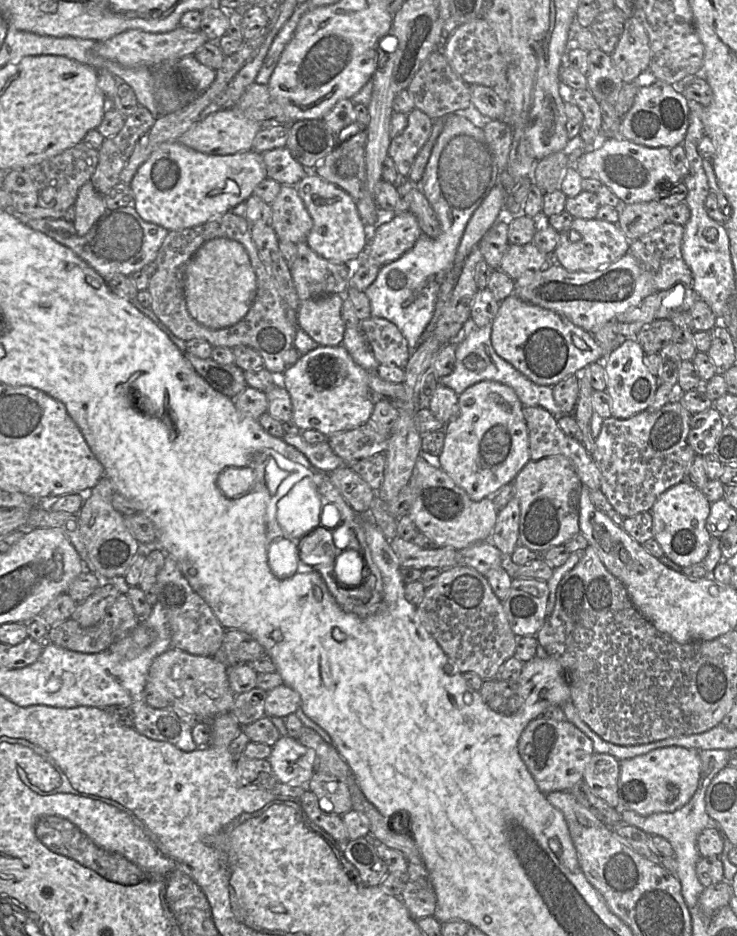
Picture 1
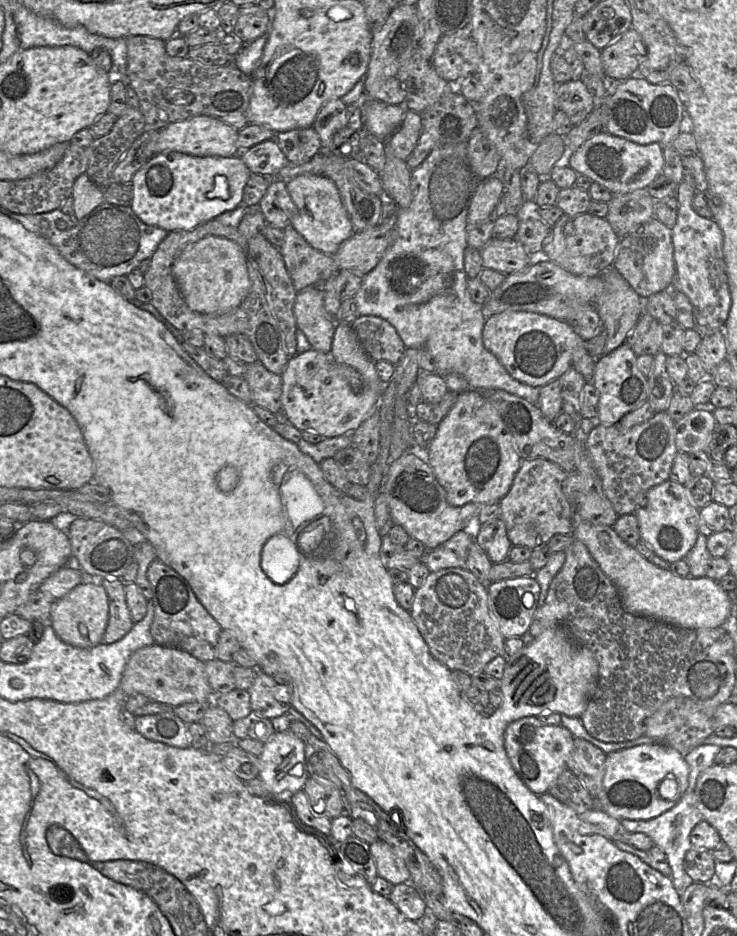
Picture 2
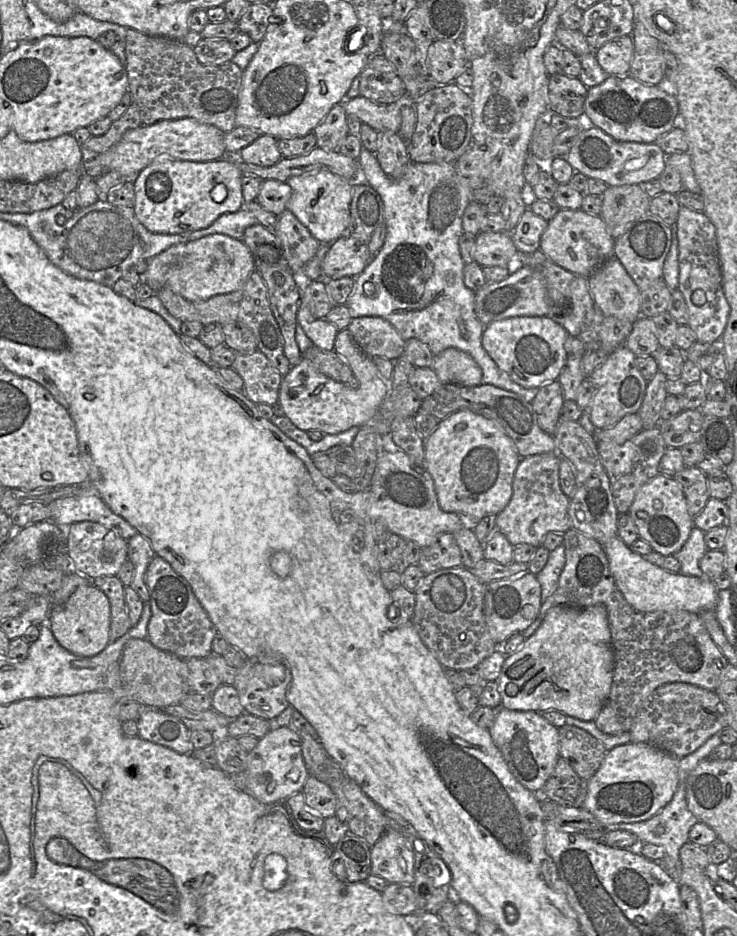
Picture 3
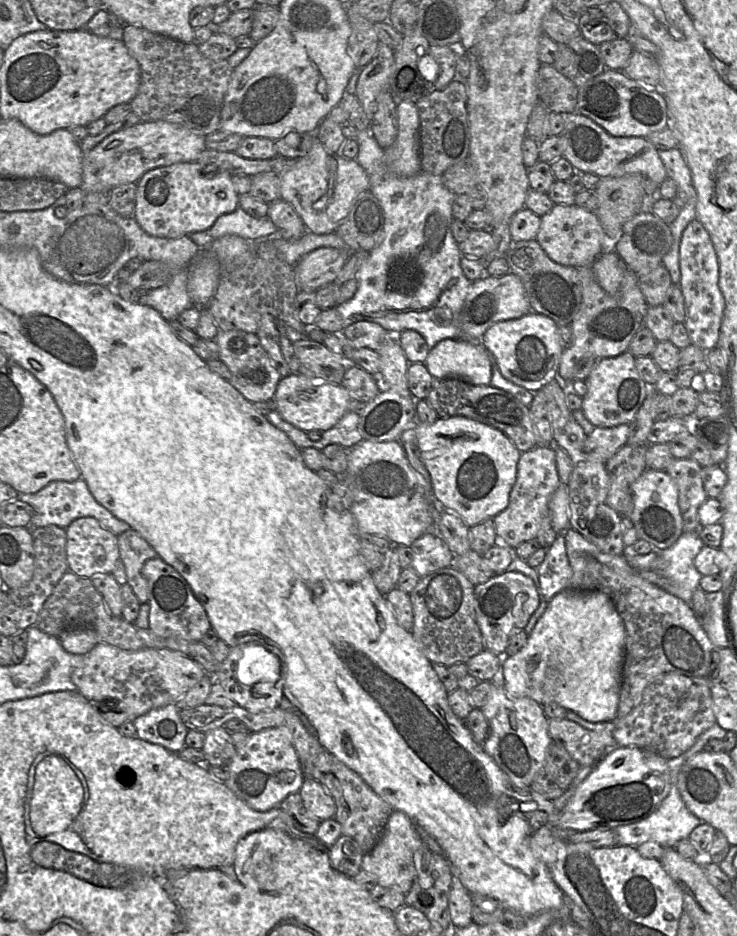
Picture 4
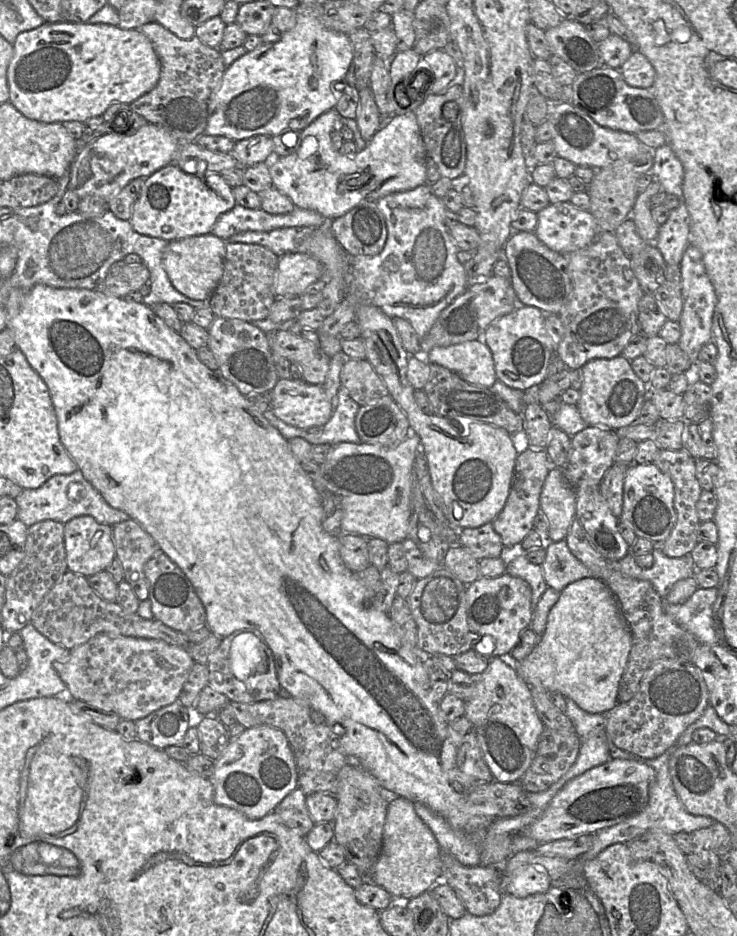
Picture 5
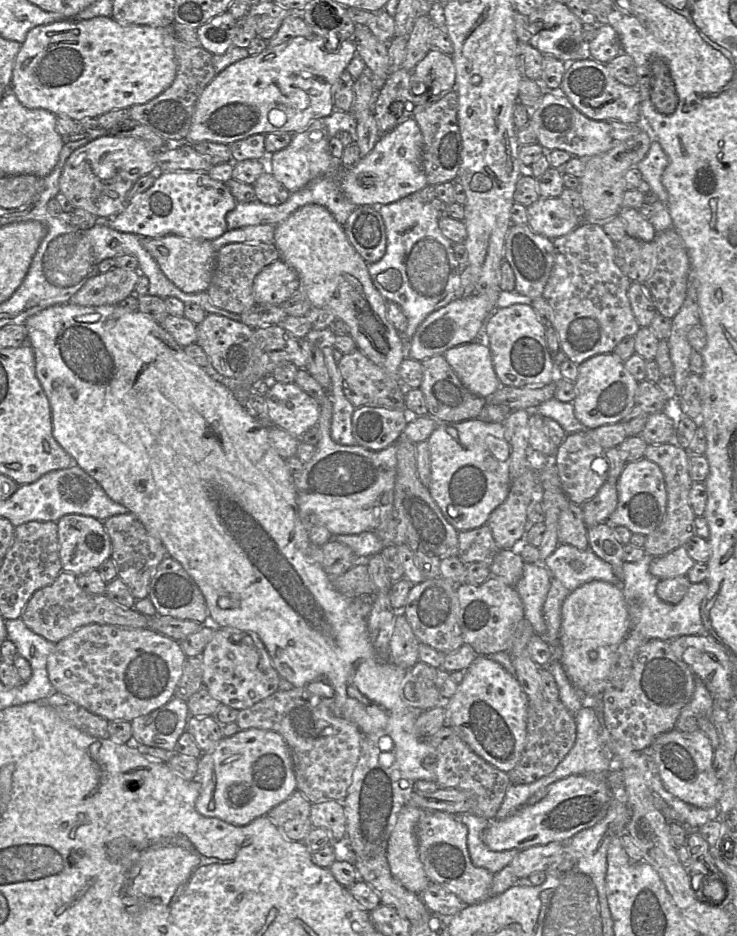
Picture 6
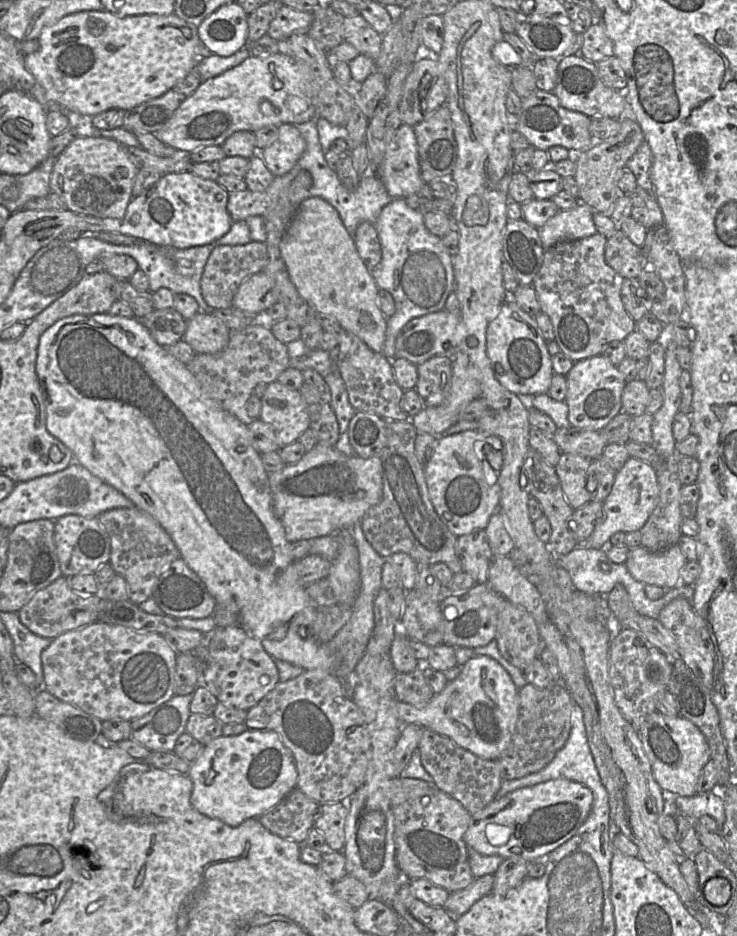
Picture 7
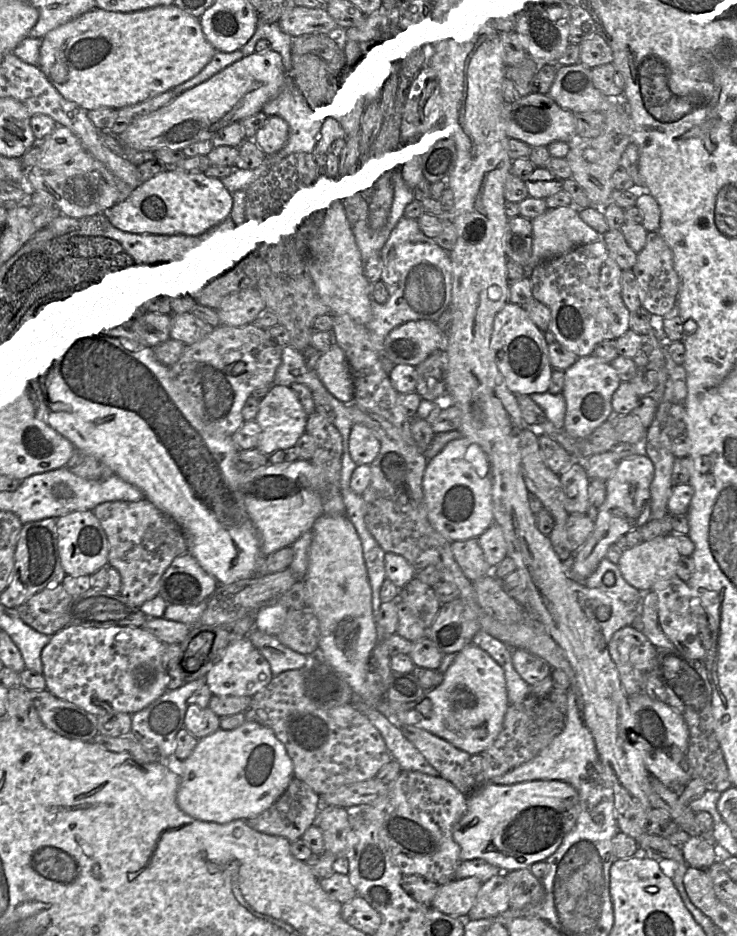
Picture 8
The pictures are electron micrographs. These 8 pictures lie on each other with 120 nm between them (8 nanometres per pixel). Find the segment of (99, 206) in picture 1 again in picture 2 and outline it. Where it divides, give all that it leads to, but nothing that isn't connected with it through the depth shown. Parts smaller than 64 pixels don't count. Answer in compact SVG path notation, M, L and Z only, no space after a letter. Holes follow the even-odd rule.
M80 175L73 184L73 216L79 221L105 202L104 189L96 185L89 176Z

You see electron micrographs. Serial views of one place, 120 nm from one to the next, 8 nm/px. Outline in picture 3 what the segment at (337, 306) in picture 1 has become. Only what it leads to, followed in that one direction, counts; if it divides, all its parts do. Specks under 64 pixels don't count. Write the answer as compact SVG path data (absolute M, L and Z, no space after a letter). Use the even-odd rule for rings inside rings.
M303 298L300 299L297 321L315 346L322 350L334 351L337 327L325 318L315 318Z

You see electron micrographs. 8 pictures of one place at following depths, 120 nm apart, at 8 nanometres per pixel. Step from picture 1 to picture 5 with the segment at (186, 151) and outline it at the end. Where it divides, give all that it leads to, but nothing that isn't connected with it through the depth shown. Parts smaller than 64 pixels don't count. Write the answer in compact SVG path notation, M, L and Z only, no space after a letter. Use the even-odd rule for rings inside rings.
M170 163L147 177L129 221L136 232L170 242L211 233L220 215L236 204L232 187L220 174L192 175Z

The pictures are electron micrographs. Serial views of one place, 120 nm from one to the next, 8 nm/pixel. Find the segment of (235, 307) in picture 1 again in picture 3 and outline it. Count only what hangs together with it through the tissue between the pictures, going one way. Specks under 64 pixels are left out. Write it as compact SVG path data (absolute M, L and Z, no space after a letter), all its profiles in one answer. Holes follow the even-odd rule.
M211 234L173 245L150 259L142 282L154 291L169 289L191 302L202 302L211 297L239 290L255 270L250 249L240 239L225 234Z

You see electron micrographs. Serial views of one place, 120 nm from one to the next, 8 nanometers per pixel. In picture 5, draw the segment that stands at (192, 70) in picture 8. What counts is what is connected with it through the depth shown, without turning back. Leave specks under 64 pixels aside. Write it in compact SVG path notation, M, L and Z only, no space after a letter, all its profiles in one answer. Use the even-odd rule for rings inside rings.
M45 22L43 25L35 29L21 32L13 44L13 50L13 56L7 69L9 102L26 118L43 123L63 123L68 121L85 122L92 117L101 116L112 104L131 104L145 93L151 91L157 85L161 72L161 65L152 43L139 29L124 30L119 26L107 24L90 24L88 22Z

